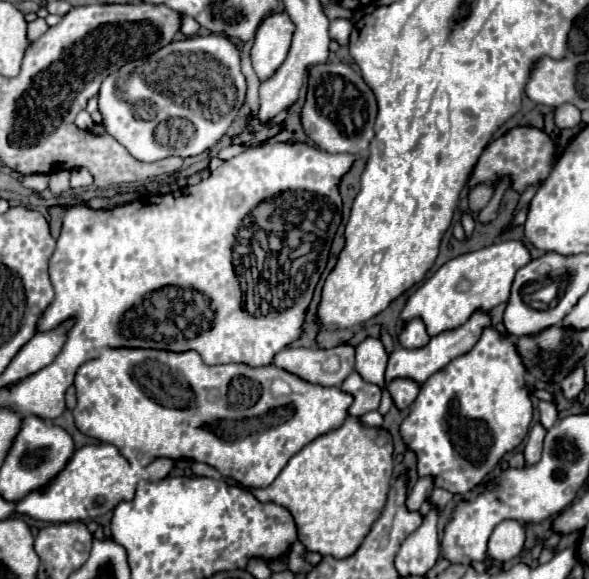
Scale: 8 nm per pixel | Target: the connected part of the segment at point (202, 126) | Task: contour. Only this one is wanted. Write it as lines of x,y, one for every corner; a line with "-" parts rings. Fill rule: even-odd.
226,35
190,37
172,41
146,59
130,61
114,71
98,93
102,123
106,131
122,143
138,161
158,161
164,157
192,157
208,151
228,131
246,101
246,79
240,71
240,51

